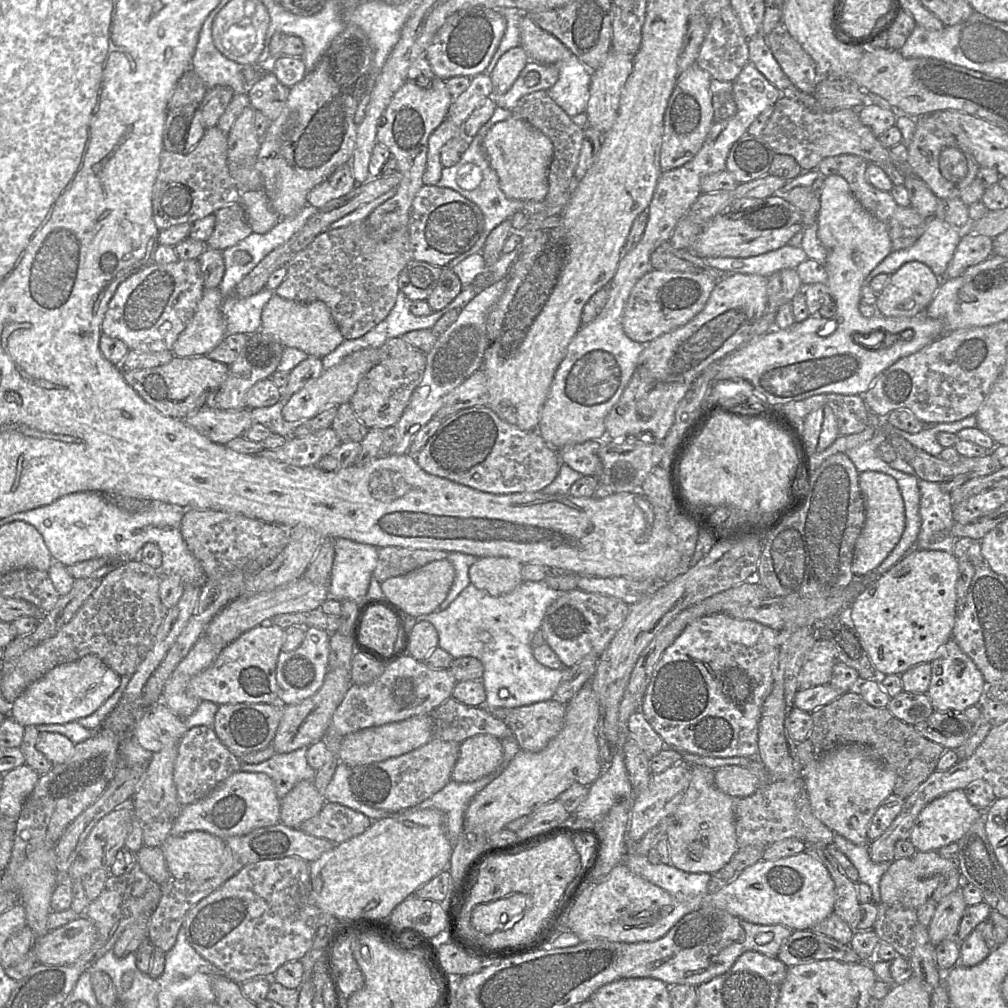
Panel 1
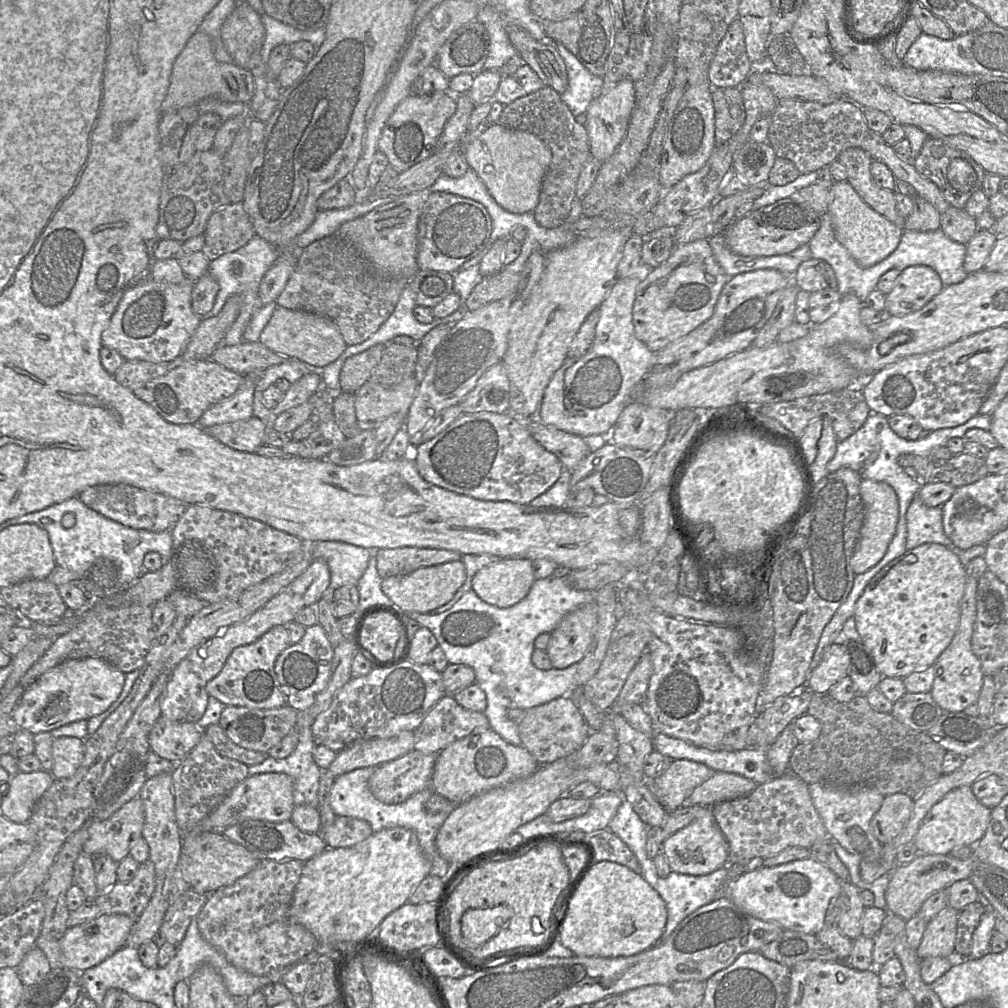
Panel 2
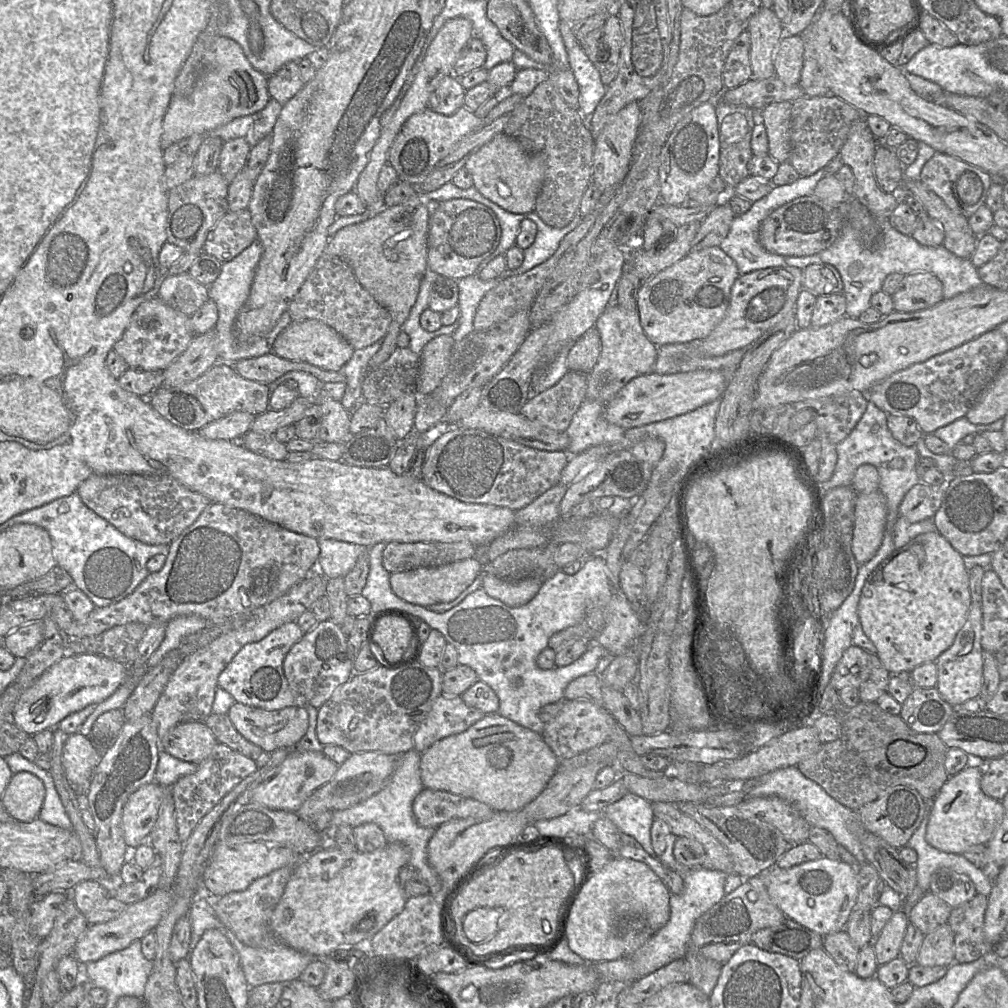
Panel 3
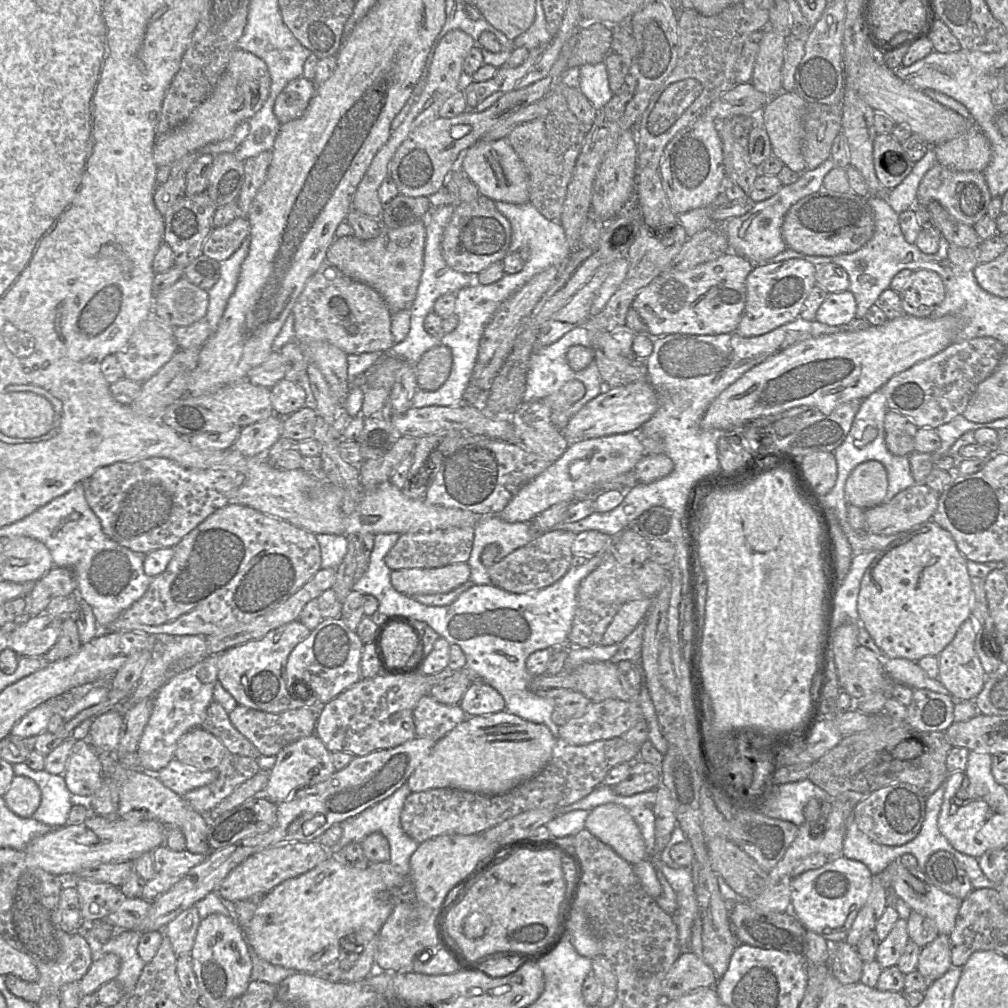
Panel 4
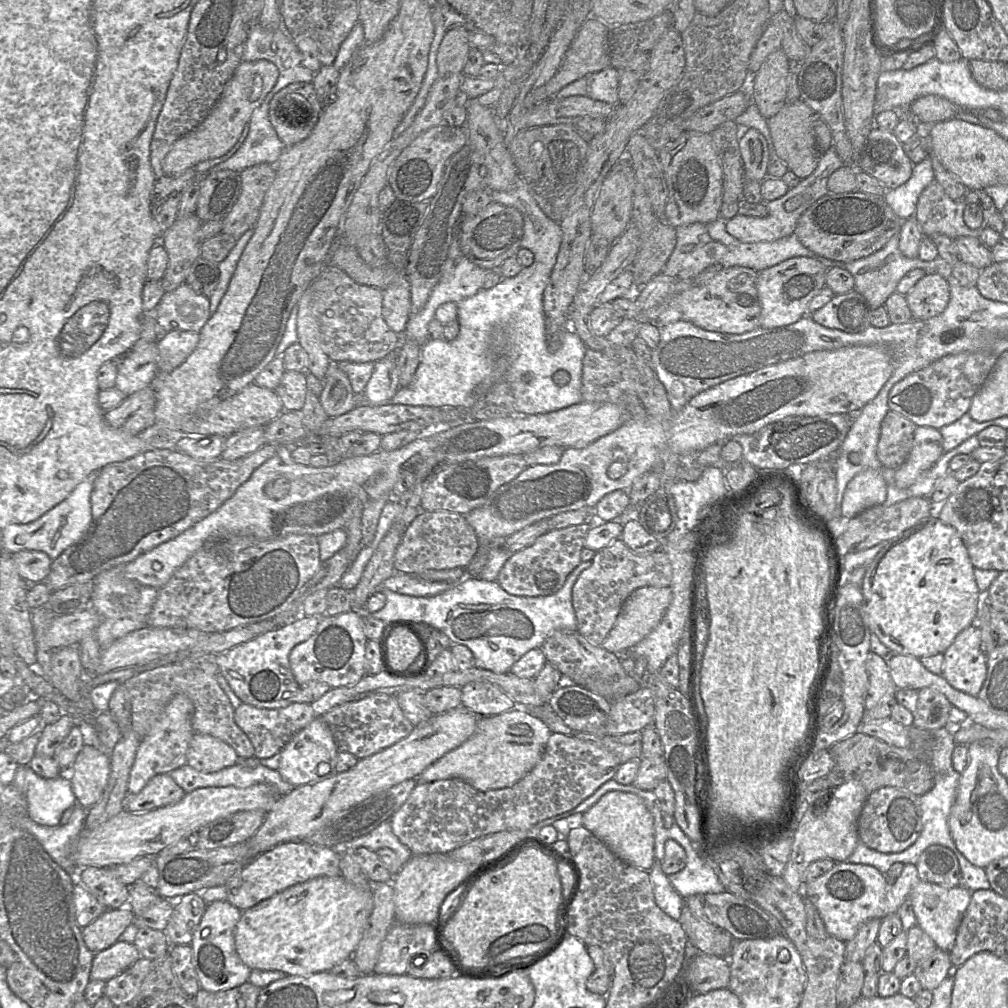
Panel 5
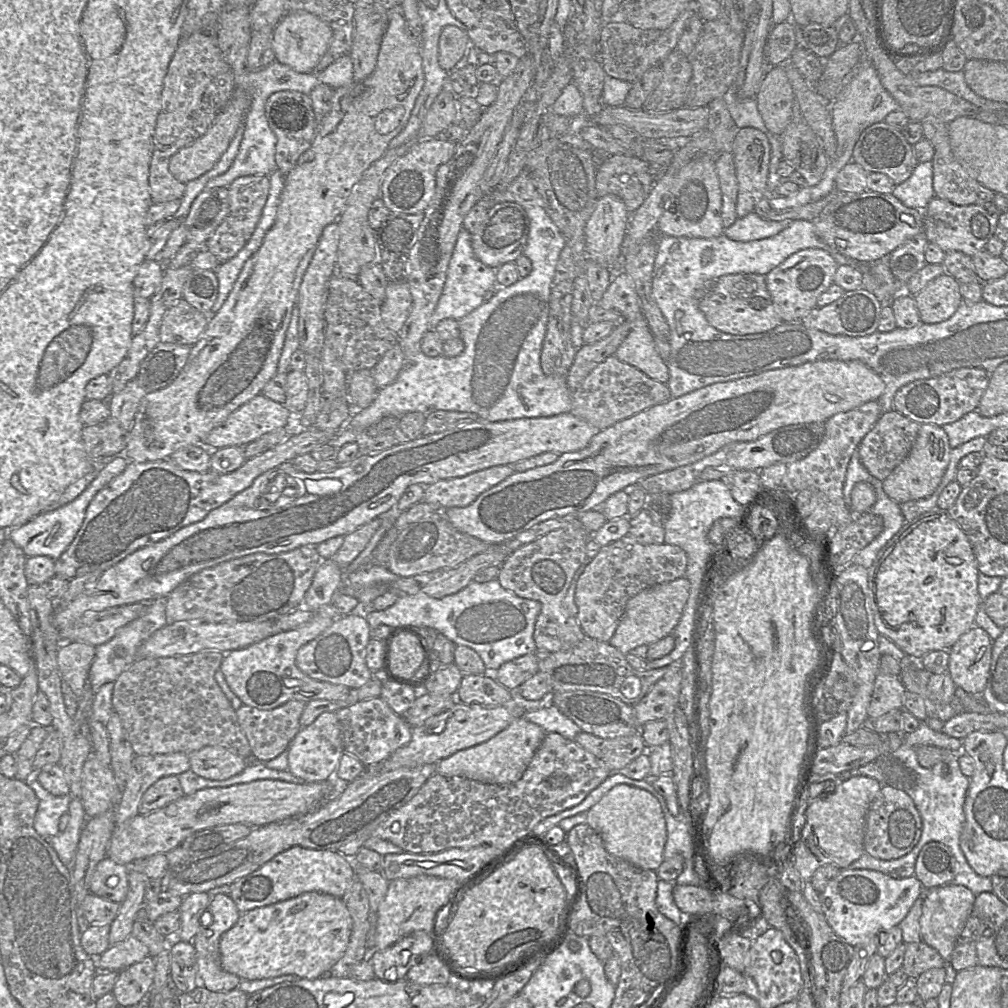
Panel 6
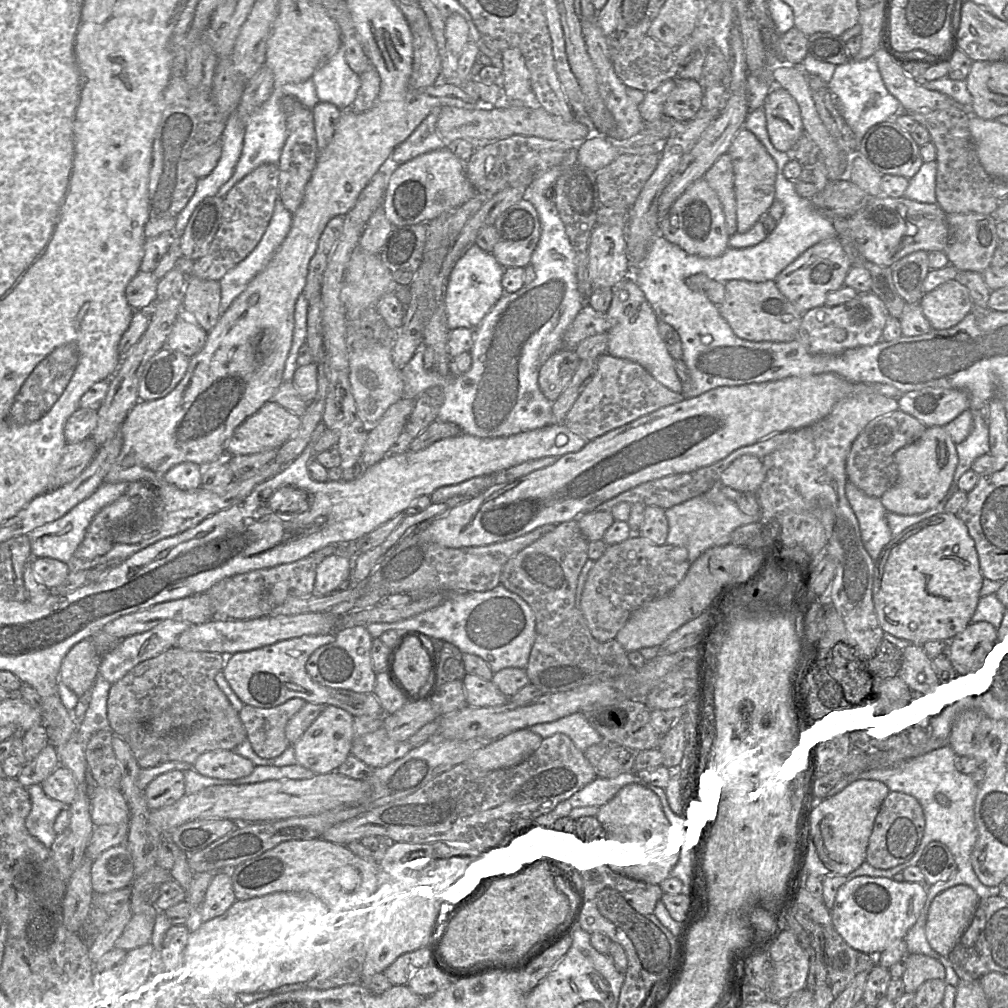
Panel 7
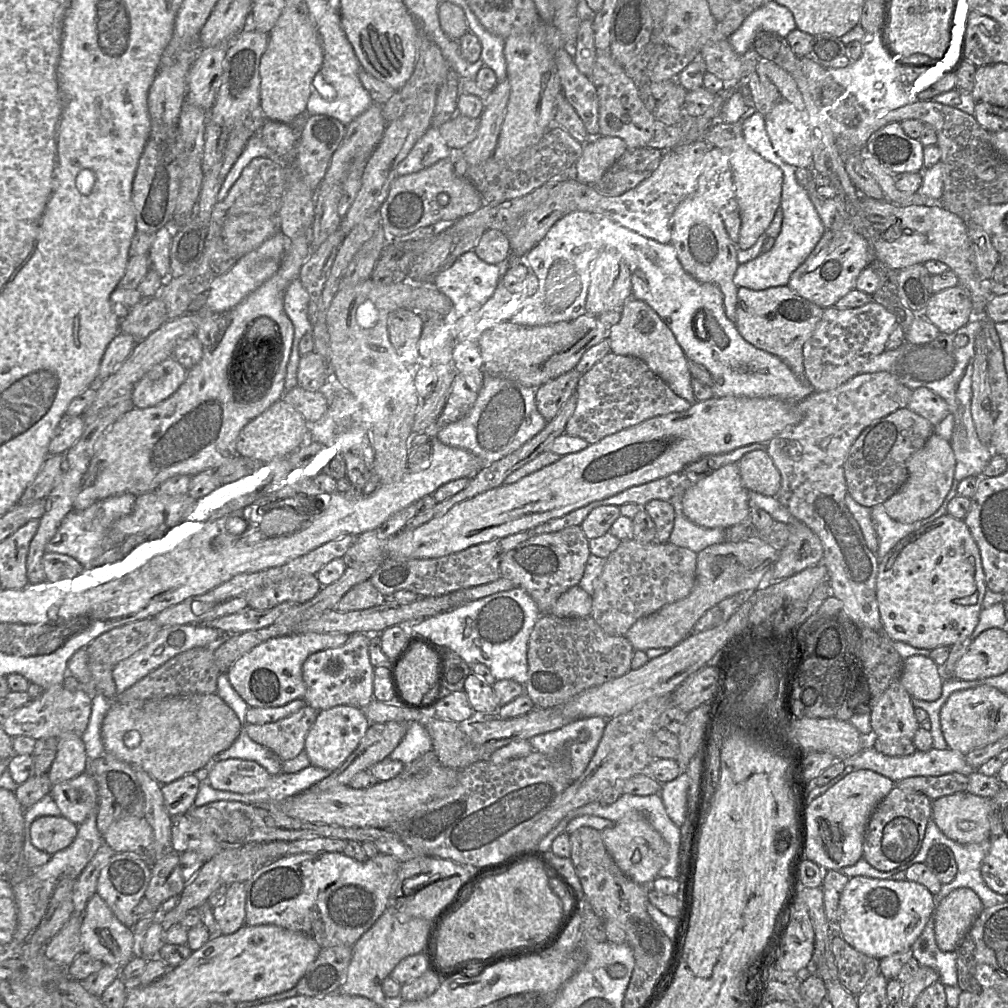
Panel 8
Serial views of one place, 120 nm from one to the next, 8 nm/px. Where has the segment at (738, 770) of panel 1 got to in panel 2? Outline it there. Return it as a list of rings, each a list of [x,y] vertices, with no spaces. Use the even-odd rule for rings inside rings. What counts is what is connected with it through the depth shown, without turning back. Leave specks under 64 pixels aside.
[[[715,771],[693,790],[688,799],[693,805],[713,806],[747,795],[757,786],[756,782],[739,774]]]

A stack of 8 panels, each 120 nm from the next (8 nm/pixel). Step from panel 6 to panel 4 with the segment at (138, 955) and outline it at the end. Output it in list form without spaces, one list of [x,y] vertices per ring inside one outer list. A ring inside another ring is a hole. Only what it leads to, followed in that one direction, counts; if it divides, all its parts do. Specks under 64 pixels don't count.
[[[109,953],[96,957],[84,977],[79,981],[81,995],[95,993],[104,984],[117,978],[121,966],[119,956]]]

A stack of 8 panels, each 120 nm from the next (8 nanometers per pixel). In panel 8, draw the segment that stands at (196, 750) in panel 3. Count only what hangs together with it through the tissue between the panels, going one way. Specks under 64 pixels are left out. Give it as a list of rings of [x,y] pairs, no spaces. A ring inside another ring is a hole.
[[[230,758],[212,761],[207,782],[217,790],[247,794],[266,787],[271,777],[272,775],[255,761]]]

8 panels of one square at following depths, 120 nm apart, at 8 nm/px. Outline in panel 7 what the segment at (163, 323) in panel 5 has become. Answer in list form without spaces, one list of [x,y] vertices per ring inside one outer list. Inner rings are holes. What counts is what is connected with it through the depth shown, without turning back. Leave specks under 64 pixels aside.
[[[181,313],[168,335],[166,346],[191,358],[202,350],[206,340],[207,332]]]

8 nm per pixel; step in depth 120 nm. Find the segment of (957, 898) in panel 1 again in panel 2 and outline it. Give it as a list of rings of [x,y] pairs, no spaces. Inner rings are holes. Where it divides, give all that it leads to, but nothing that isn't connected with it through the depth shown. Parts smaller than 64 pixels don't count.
[[[947,906],[927,923],[921,943],[916,949],[920,959],[953,957],[959,911]]]

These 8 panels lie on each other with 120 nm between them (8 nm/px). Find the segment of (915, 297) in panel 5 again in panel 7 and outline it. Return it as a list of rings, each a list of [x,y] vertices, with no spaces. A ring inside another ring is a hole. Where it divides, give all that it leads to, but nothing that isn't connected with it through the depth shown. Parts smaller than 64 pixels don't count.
[[[953,279],[925,293],[919,306],[932,329],[944,330],[961,322],[971,312],[973,302],[967,287]]]

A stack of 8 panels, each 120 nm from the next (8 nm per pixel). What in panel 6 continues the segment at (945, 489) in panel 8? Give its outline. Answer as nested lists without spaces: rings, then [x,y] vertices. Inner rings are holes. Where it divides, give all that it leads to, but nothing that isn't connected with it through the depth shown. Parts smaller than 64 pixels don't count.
[[[921,424],[907,457],[883,481],[883,490],[898,504],[930,496],[941,482],[950,461],[951,447],[944,430],[935,424]]]

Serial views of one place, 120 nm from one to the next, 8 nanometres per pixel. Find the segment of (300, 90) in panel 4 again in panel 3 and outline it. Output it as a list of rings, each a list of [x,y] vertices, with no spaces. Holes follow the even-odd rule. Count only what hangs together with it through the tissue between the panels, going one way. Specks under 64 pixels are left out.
[[[297,61],[286,62],[267,82],[270,97],[282,106],[304,86]]]

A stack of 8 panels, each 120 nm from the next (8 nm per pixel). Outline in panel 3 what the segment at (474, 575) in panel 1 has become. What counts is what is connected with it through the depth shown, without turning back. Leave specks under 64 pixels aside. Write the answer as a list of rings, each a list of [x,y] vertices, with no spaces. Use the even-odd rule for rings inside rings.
[[[487,572],[481,573],[481,588],[490,597],[510,607],[519,607],[528,603],[537,594],[542,582],[542,579],[535,576],[512,581]]]

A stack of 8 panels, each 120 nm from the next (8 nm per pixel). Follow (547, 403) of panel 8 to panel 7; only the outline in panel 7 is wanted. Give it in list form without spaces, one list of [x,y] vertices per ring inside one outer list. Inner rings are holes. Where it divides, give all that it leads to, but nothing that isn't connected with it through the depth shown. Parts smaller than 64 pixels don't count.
[[[560,349],[547,359],[540,370],[538,384],[548,400],[555,402],[558,399],[572,380],[579,363],[576,350],[569,349]]]

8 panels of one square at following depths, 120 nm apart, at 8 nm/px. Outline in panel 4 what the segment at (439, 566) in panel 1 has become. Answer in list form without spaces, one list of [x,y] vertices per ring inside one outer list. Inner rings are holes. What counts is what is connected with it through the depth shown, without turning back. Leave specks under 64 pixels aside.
[[[465,562],[437,568],[392,570],[390,580],[400,593],[413,597],[448,593],[469,580],[470,567]]]

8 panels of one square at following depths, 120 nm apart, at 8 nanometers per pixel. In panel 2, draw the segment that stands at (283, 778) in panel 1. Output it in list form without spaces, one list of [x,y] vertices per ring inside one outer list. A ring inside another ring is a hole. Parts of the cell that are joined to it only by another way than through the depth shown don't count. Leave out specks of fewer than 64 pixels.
[[[311,727],[301,729],[294,751],[286,758],[266,759],[248,767],[249,776],[261,773],[284,773],[294,782],[293,799],[296,805],[318,807],[318,789],[322,770],[315,763],[313,752],[316,745]]]

